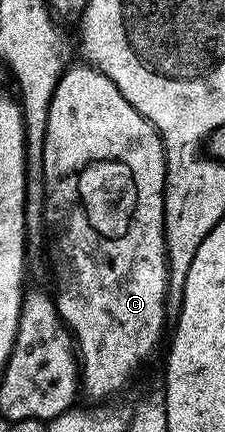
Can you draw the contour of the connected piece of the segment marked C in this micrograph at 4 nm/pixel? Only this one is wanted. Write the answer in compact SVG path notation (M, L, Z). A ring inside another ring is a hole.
M89 63L71 64L58 79L50 100L47 117L47 133L44 139L43 171L46 182L45 220L49 228L54 228L54 253L58 256L58 293L56 304L58 313L76 342L76 352L80 358L80 389L91 397L91 402L102 403L113 393L118 393L138 373L138 368L153 355L162 341L166 329L166 309L168 310L168 282L170 266L166 260L166 228L164 227L164 203L166 191L166 150L162 147L162 136L154 126L120 95L116 83L108 79Z

